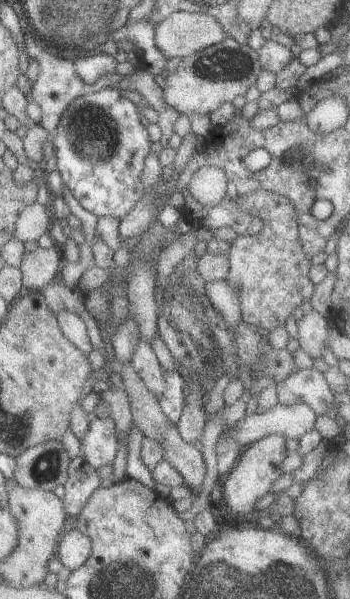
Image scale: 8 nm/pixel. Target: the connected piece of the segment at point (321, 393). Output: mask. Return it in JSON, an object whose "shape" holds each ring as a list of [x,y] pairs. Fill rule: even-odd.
{"shape":[[[315,368],[296,369],[283,381],[273,384],[279,404],[307,404],[317,416],[333,409],[334,394],[329,389],[323,374]]]}

